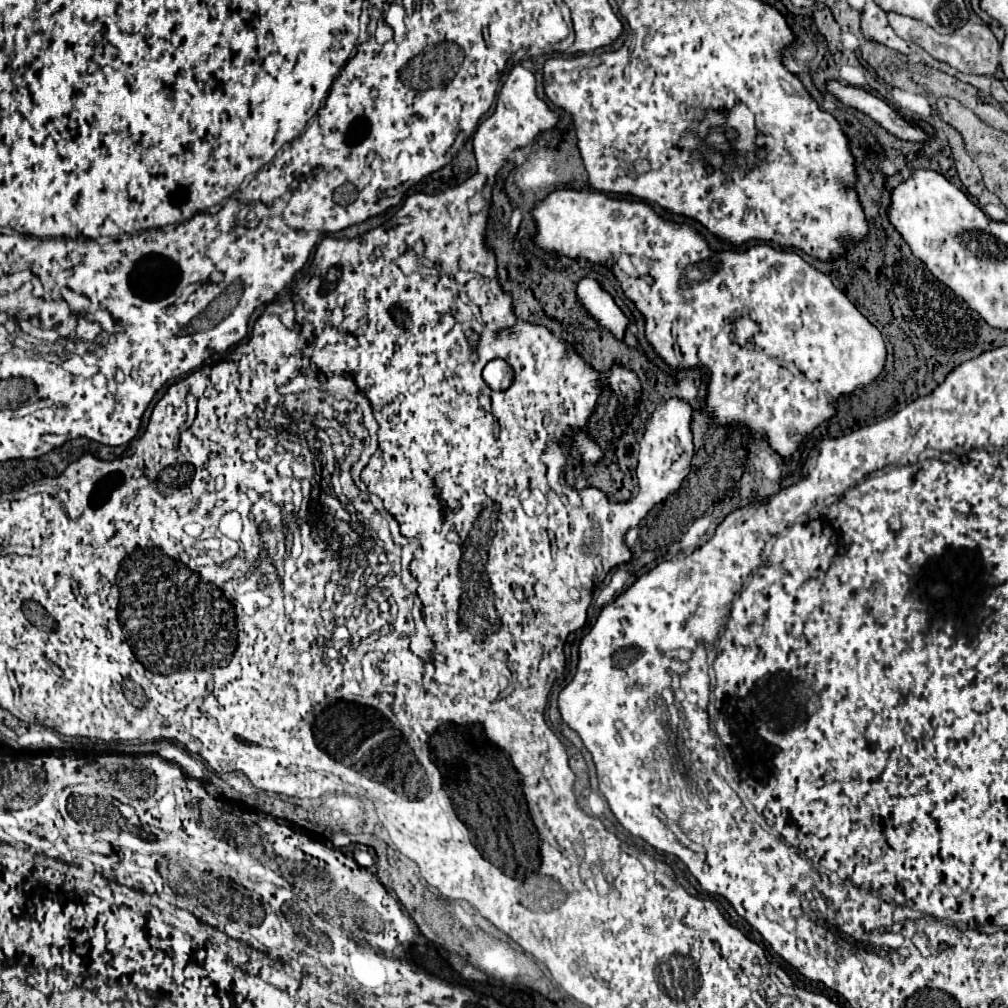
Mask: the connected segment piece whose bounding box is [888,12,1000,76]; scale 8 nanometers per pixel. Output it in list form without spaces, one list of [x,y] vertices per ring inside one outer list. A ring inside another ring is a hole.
[[[888,12],[888,22],[894,28],[894,32],[908,40],[918,44],[920,48],[924,48],[932,58],[950,64],[952,68],[964,72],[964,74],[980,74],[980,76],[992,76],[998,70],[998,54],[1000,54],[1000,44],[996,40],[996,36],[992,34],[992,30],[986,24],[974,24],[974,22],[966,22],[962,28],[958,28],[956,32],[942,36],[938,34],[934,28],[930,28],[928,24],[924,24],[922,20],[916,18],[908,18],[896,12]]]

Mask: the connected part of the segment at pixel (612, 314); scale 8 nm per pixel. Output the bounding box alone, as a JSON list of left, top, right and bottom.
[578,278,628,338]

